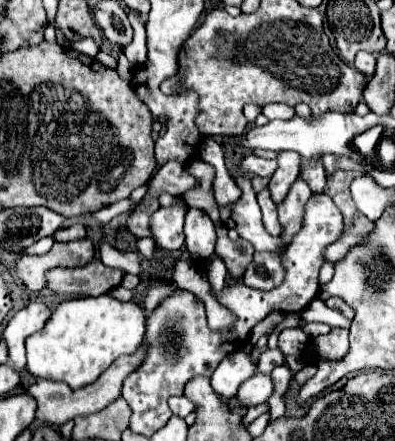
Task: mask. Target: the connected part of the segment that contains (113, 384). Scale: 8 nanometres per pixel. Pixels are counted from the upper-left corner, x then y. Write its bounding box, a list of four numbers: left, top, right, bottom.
[26,343,148,425]

